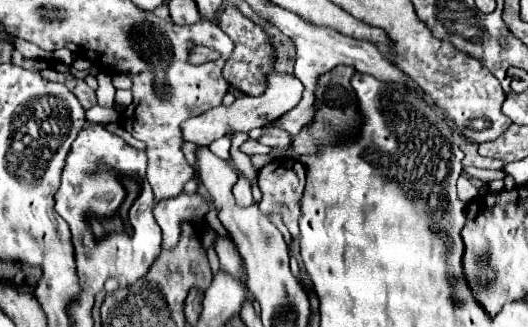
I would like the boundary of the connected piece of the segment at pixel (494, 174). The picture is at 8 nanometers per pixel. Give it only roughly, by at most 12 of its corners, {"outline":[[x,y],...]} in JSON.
{"outline":[[463,168],[463,172],[484,182],[503,180],[502,170]]}

